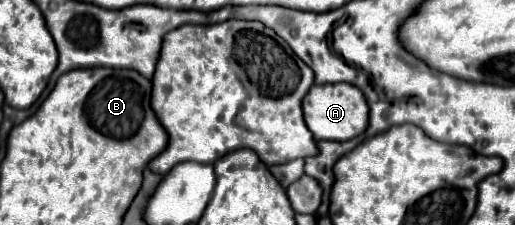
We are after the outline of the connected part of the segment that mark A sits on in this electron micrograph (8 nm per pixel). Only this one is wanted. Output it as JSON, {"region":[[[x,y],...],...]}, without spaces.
{"region":[[[334,83],[334,85],[312,85],[302,101],[304,121],[312,131],[314,139],[330,139],[330,141],[348,141],[358,137],[368,127],[368,103],[364,93],[350,83]]]}

